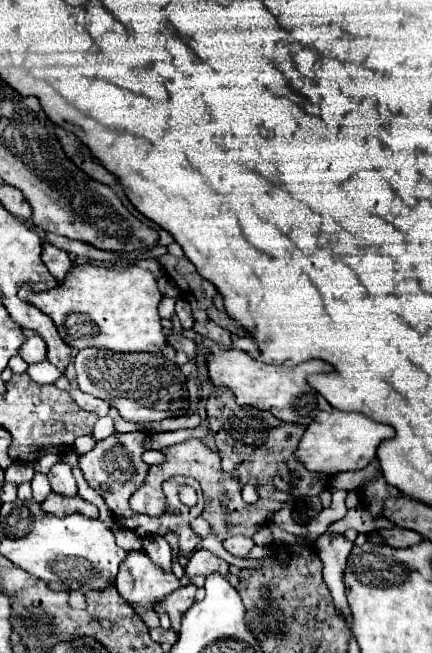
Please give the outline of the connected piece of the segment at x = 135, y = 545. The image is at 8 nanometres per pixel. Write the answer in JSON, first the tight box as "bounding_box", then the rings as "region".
{"bounding_box":[113,527,143,551],"region":[[[113,527],[117,545],[121,545],[125,551],[141,551],[143,549],[143,541],[139,535],[135,535],[133,531],[125,529],[125,527]]]}

